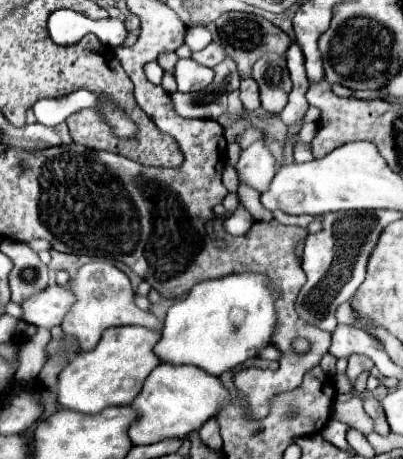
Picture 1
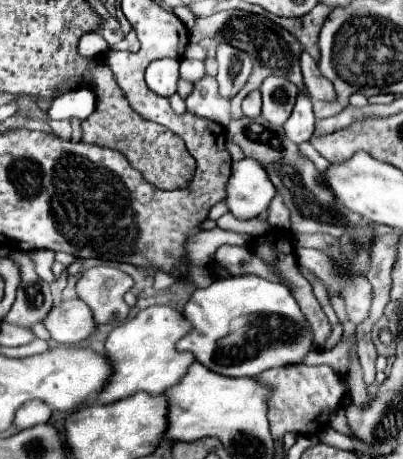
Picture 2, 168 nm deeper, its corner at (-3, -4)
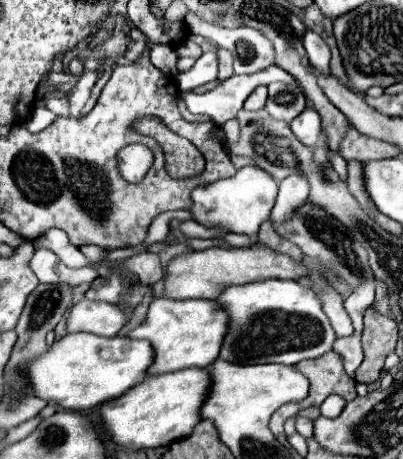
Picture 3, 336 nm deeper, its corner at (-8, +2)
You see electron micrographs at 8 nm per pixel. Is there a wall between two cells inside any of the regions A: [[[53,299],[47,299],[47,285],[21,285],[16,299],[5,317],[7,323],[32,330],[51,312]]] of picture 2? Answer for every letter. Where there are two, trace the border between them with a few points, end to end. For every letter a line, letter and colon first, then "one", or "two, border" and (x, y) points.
A: one

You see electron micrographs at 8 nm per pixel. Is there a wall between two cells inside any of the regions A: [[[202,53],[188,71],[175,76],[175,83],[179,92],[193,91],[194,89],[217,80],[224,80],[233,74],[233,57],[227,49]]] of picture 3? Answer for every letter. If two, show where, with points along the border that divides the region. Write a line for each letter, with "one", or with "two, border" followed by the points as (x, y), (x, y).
A: two, border (216, 49), (217, 64), (217, 79)

